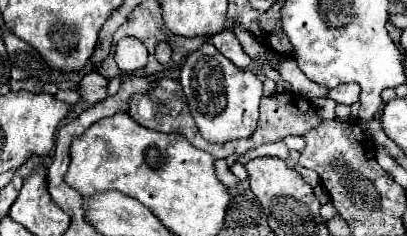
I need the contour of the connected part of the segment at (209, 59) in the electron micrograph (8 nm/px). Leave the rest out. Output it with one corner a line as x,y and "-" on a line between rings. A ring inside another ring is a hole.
204,42
196,52
188,54
180,68
180,84
188,100
190,114
208,142
222,144
254,134
258,122
258,102
262,98
262,82
256,74
236,68
214,48
212,42

